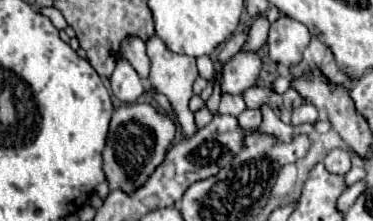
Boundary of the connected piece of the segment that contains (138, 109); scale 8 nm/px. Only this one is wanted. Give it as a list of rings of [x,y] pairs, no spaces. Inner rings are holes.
[[[127,103],[117,107],[109,123],[107,145],[103,149],[103,171],[109,191],[123,189],[125,193],[133,193],[143,187],[151,173],[163,163],[163,157],[175,139],[175,131],[175,121],[149,103]]]

